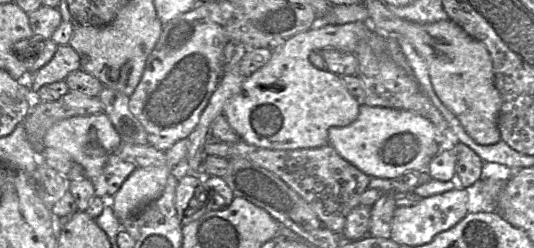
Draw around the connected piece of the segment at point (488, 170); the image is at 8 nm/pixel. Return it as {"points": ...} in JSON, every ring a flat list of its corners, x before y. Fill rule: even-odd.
{"points":[[484,162,481,178,467,190,469,199,477,201,484,212,496,212,496,205,504,184,518,170,507,166]]}

